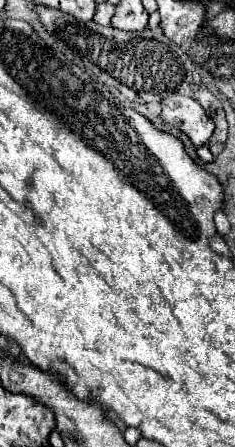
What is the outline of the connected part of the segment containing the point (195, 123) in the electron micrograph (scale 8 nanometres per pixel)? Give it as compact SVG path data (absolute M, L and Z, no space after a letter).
M171 94L161 100L161 120L165 126L181 130L195 148L207 144L215 128L199 102L179 94Z

